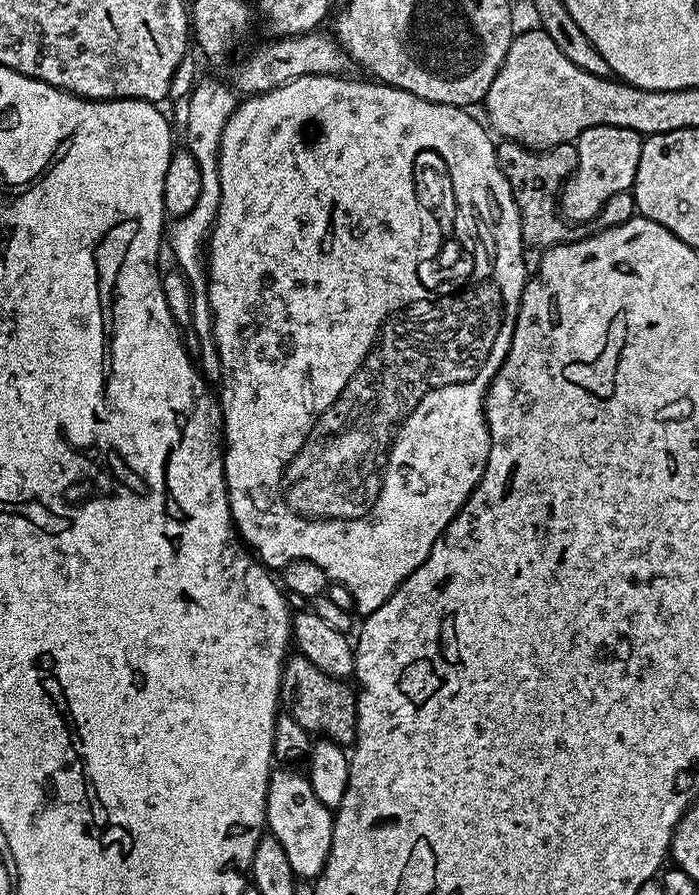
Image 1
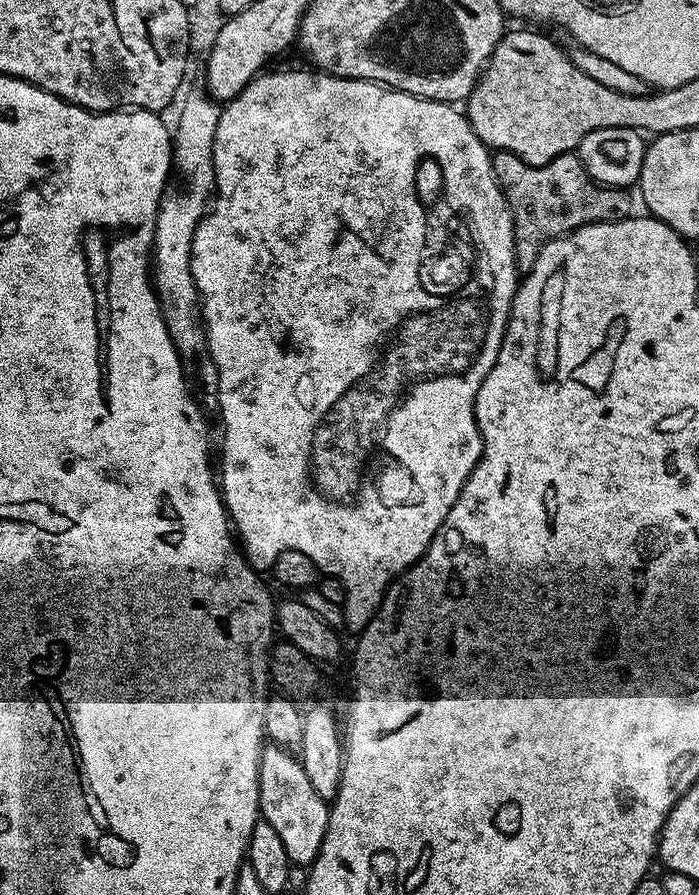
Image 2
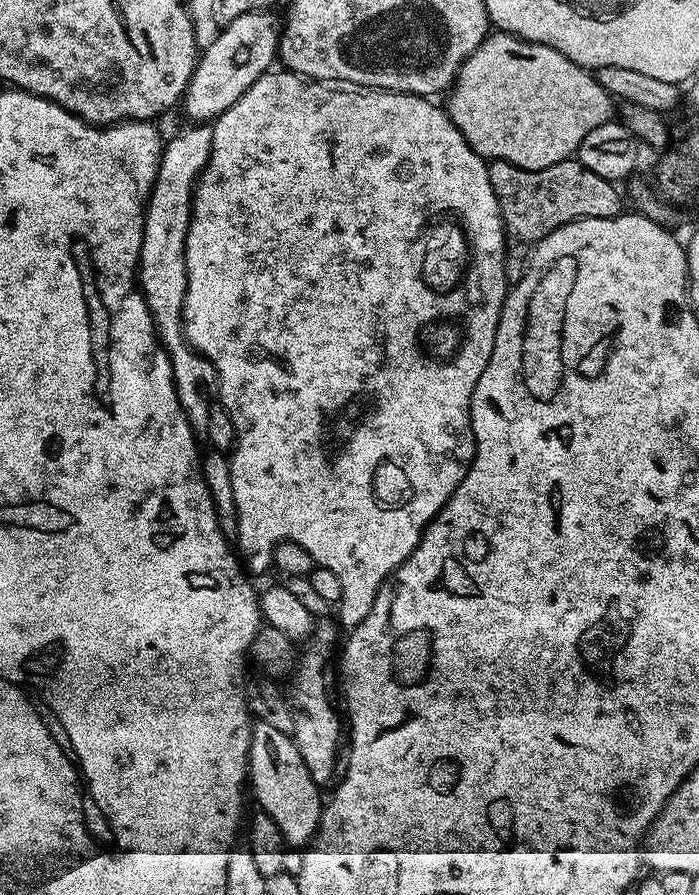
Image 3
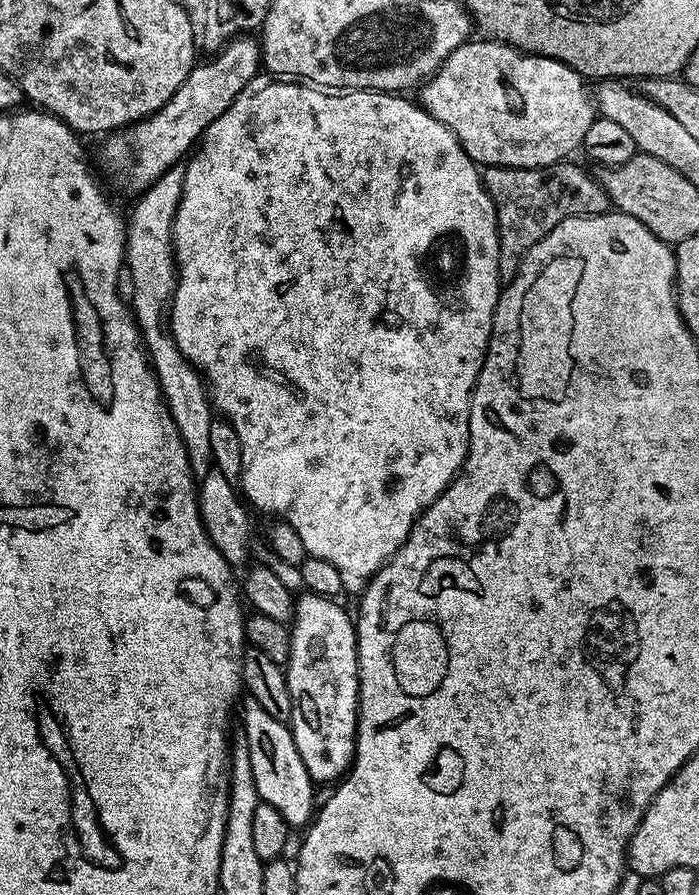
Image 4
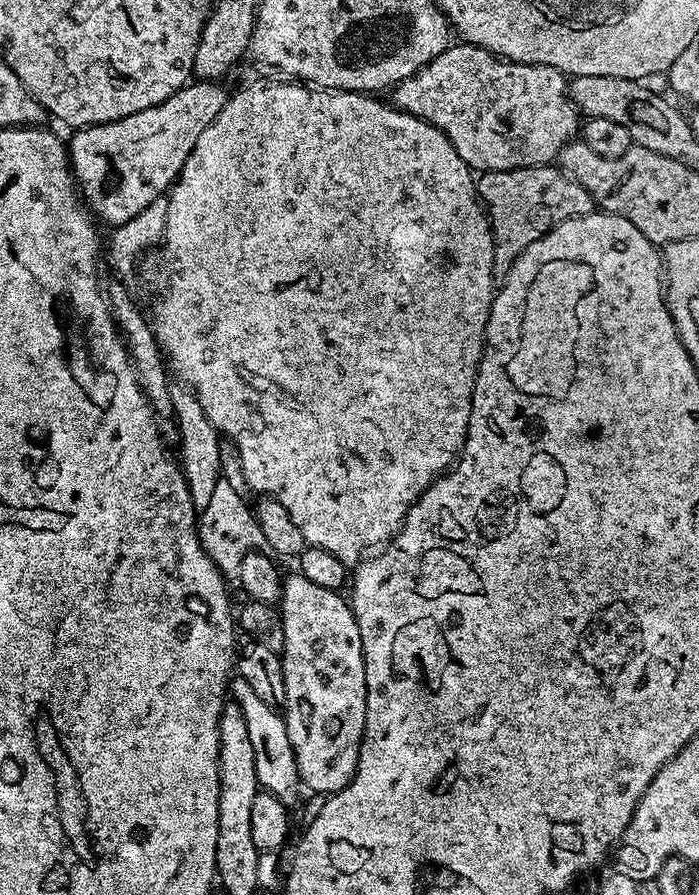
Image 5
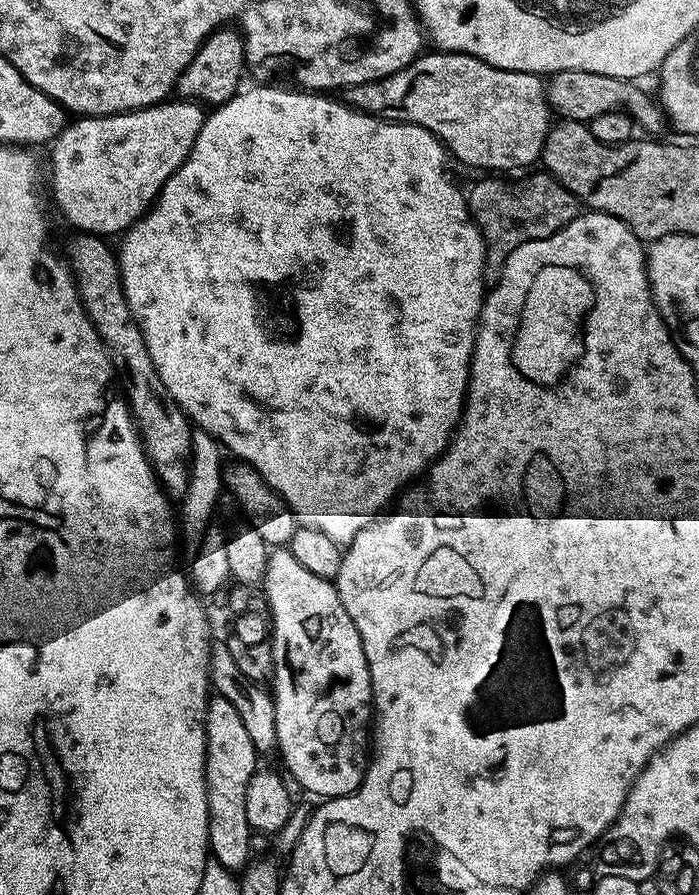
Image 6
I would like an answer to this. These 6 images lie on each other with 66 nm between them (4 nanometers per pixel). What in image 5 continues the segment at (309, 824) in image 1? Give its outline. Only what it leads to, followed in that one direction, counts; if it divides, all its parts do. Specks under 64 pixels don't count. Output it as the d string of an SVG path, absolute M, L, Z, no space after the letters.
M239 678L231 681L230 696L242 708L242 715L246 720L247 733L250 734L251 748L254 750L259 787L274 794L282 803L295 805L296 795L302 792L302 781L283 715L266 702L262 702L262 698L254 694L254 689Z

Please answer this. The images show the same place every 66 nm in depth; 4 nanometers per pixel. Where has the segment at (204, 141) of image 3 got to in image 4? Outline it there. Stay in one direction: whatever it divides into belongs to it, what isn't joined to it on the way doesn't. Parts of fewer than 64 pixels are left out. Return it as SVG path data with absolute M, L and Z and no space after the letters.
M177 166L166 170L163 172L159 178L157 178L145 192L139 193L136 205L132 208L132 216L130 212L130 217L127 219L128 225L128 244L124 248L124 258L126 261L126 276L132 279L132 300L130 296L130 307L132 310L132 315L136 317L136 324L140 327L140 335L143 339L145 349L148 354L149 361L152 366L153 372L156 373L156 381L160 384L160 393L164 397L164 402L166 405L166 410L172 415L172 421L176 426L178 426L178 434L182 438L182 442L186 446L186 454L190 458L190 466L192 467L193 477L203 478L209 471L214 468L214 462L212 462L212 412L214 416L214 405L210 399L210 389L204 379L203 372L200 371L196 365L191 364L187 358L182 354L182 350L178 350L176 345L176 340L172 336L170 331L170 305L173 296L176 295L176 278L178 275L178 269L176 266L176 253L172 246L172 231L174 230L174 218L176 217L176 211L178 210L178 202L182 198L182 182L184 181L184 169L183 167Z

